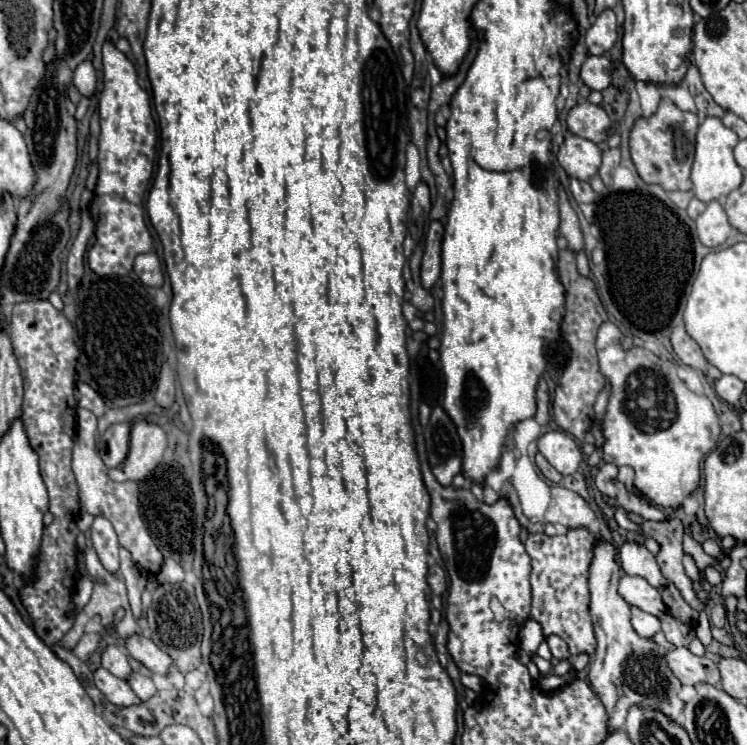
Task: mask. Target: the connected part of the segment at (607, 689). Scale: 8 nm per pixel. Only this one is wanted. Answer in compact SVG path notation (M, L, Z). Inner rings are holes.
M600 541L594 549L594 559L592 559L592 567L590 567L590 615L592 615L592 623L594 623L594 633L596 633L596 641L598 641L598 649L594 653L594 661L590 663L590 685L596 691L596 695L602 699L606 713L608 713L608 729L620 729L624 727L624 719L628 715L628 709L632 705L638 707L656 707L656 711L664 711L664 715L668 715L668 719L672 719L674 723L680 723L680 715L684 709L682 699L678 697L680 693L680 681L676 679L676 675L672 675L672 669L668 667L668 661L664 659L666 651L656 645L652 639L640 637L632 623L630 623L630 605L618 595L618 579L620 579L620 565L616 563L616 549L612 545L608 545L606 541Z

